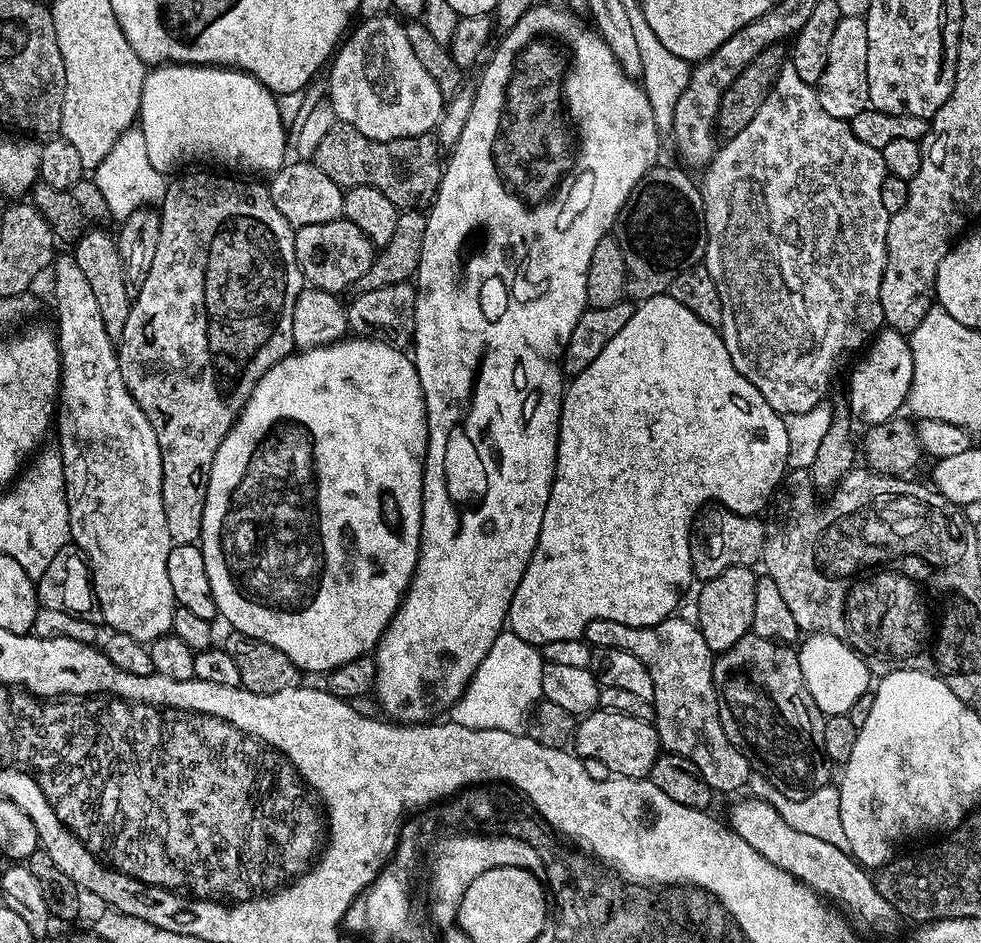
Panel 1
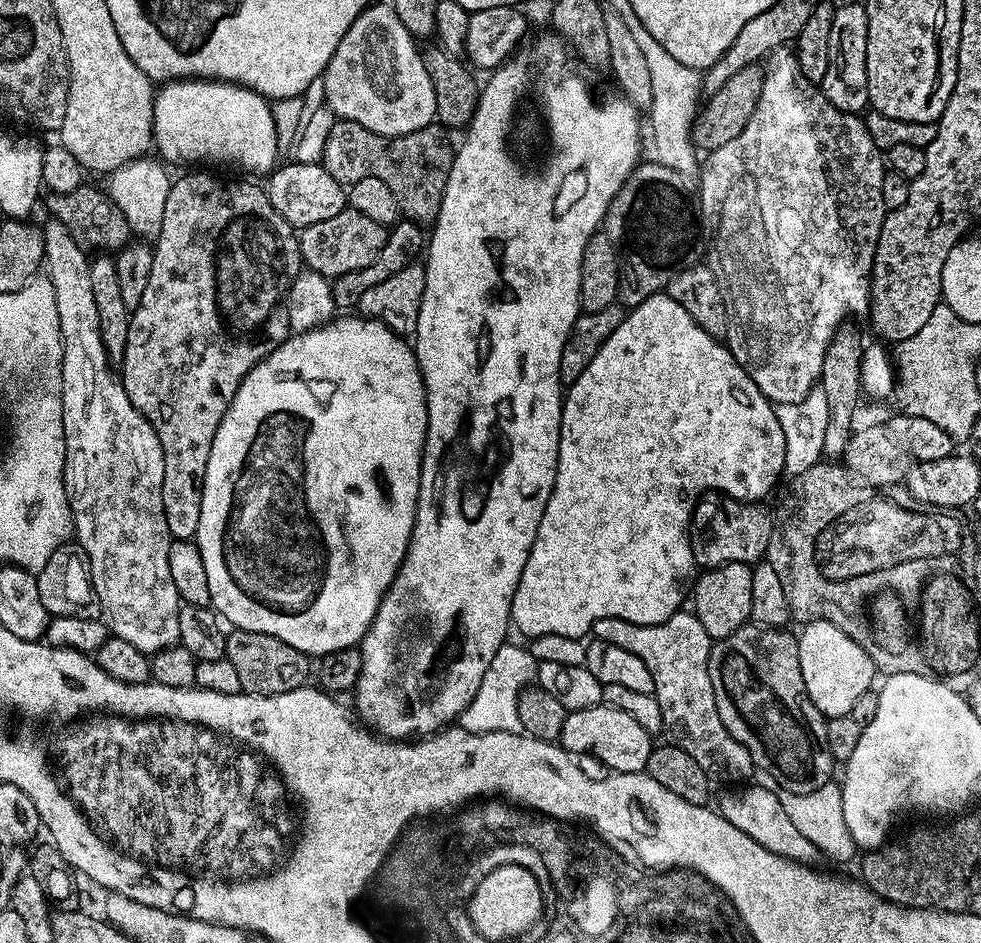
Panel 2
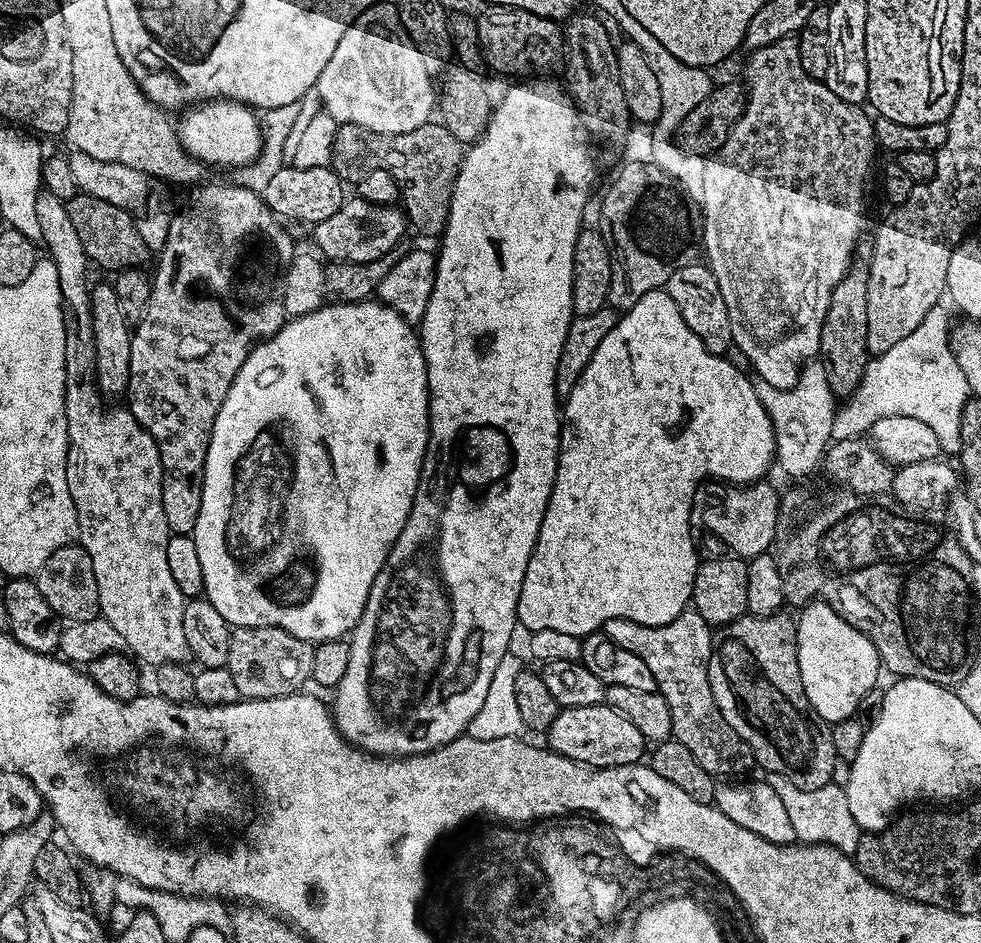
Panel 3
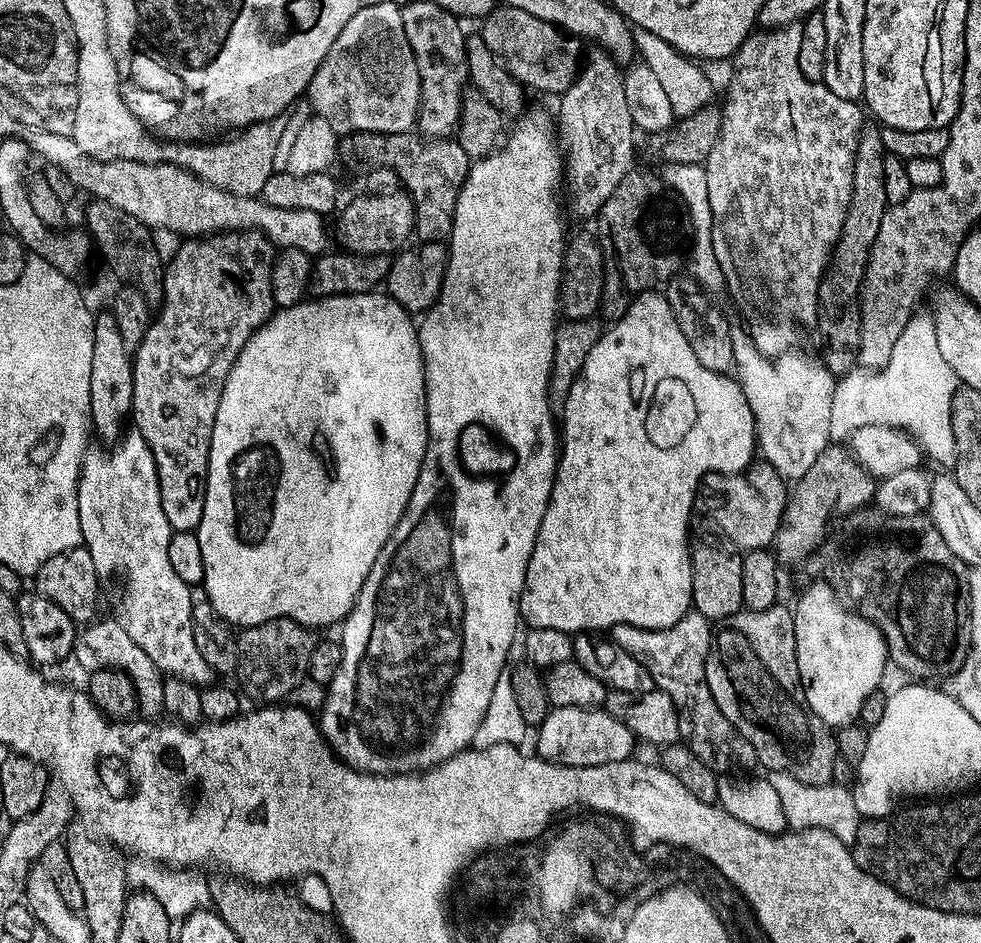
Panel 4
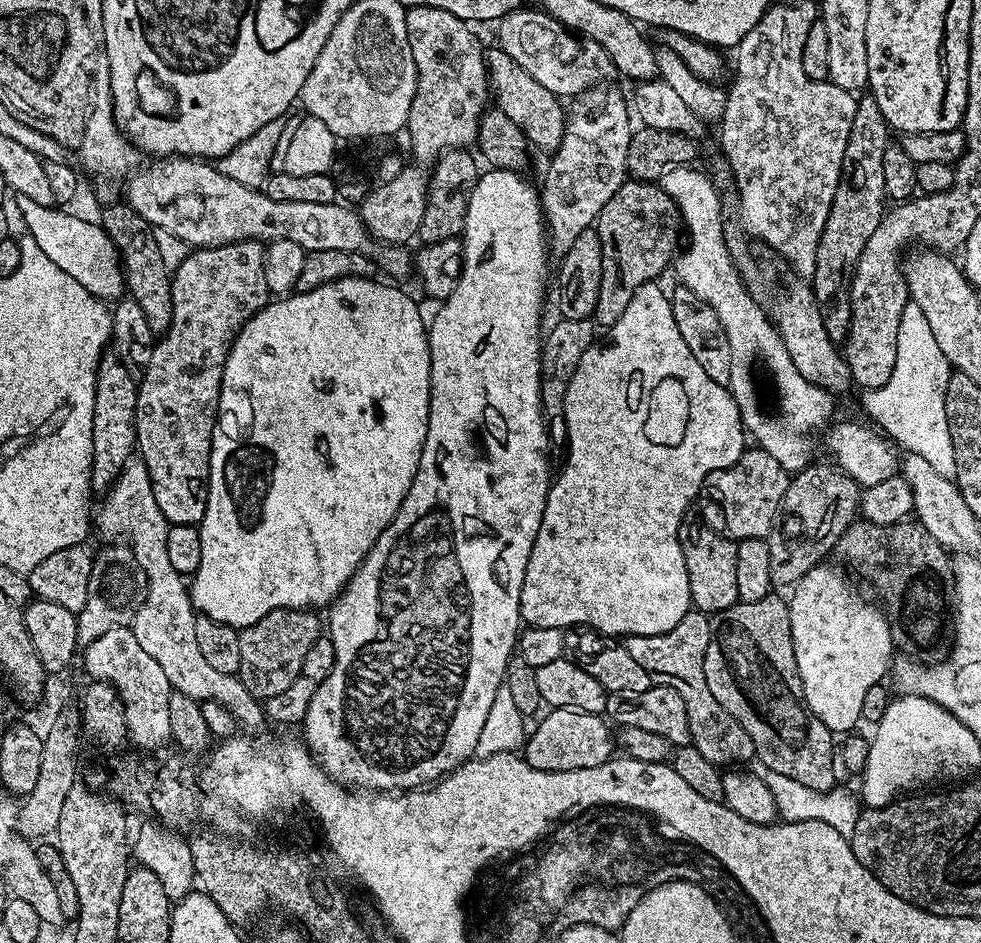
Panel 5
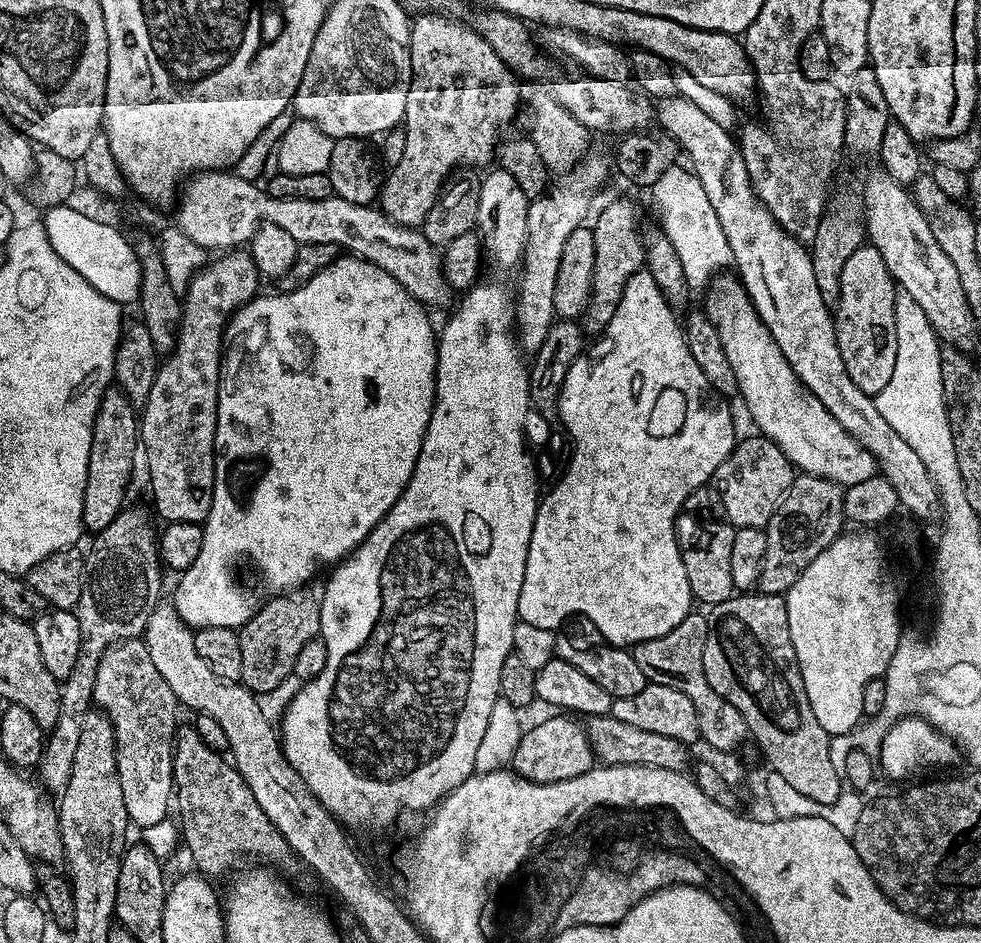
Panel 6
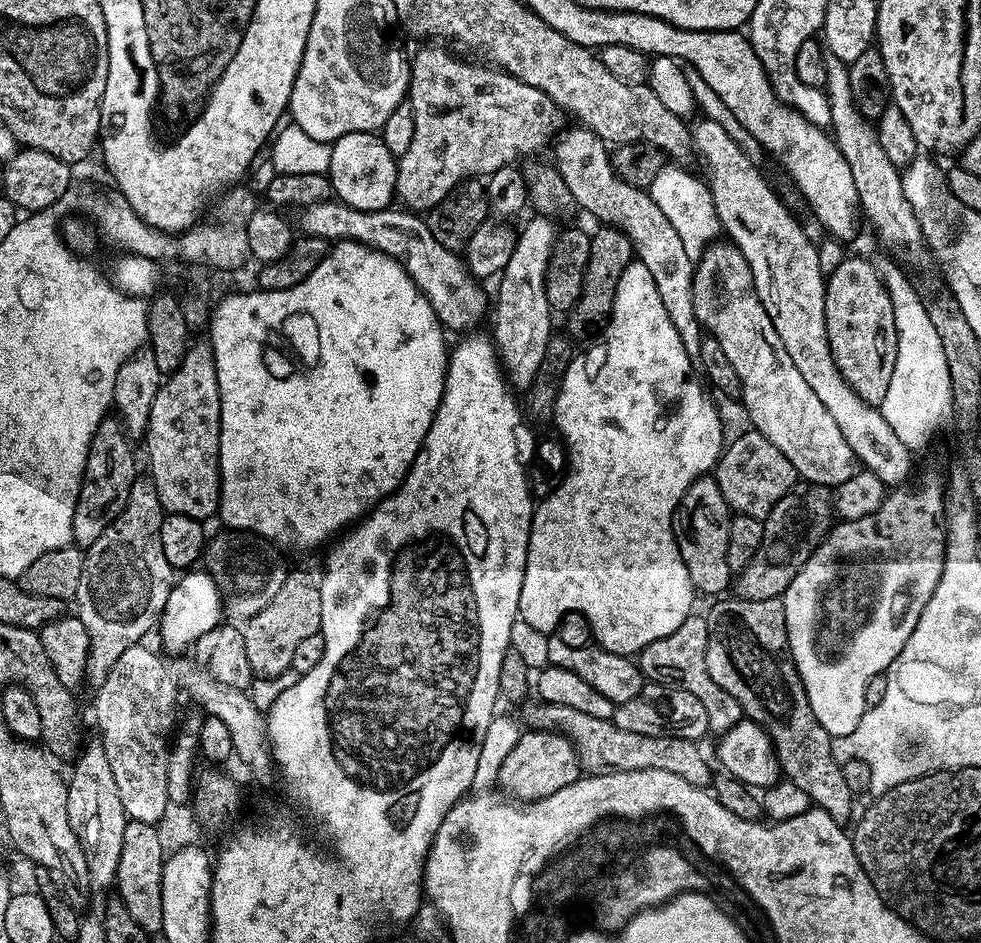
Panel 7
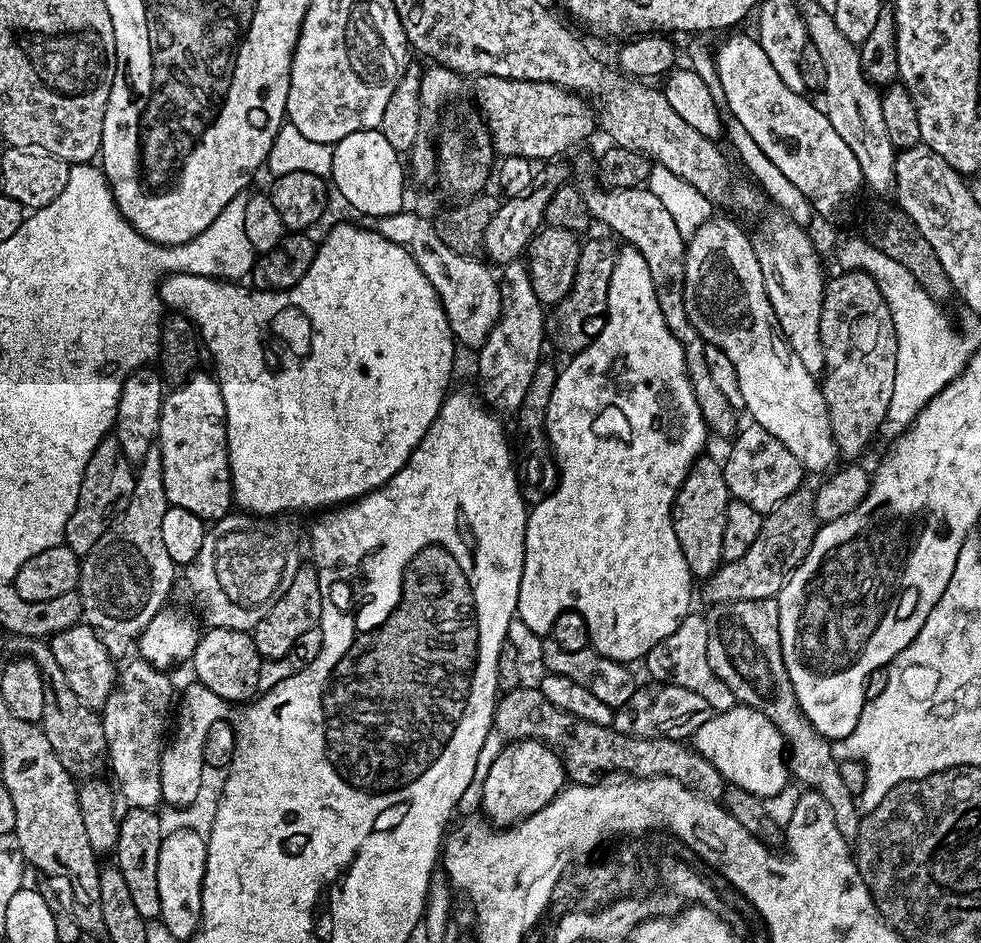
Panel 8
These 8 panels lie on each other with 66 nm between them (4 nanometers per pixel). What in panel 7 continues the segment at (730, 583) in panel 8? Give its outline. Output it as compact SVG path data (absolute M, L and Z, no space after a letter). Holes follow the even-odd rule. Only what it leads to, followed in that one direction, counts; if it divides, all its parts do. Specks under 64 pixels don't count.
M797 483L781 498L764 519L764 537L758 554L735 577L734 592L742 600L780 598L794 582L798 570L814 554L814 550L834 524L834 496L825 485Z

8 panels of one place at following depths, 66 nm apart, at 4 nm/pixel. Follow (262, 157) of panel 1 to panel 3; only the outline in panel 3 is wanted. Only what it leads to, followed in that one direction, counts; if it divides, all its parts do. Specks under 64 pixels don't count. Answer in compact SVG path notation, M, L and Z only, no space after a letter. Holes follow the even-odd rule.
M206 100L189 107L184 114L180 124L178 120L178 135L180 144L194 159L208 164L230 164L235 170L258 158L264 134L257 113L249 105L236 100Z

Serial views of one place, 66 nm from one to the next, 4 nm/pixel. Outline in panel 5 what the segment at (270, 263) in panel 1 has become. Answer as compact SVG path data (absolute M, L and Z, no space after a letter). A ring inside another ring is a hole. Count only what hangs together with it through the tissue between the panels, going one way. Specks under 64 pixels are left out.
M239 240L233 244L220 244L216 248L198 248L189 251L186 262L178 266L172 272L172 297L174 298L174 318L170 318L170 326L153 343L144 368L144 380L139 381L136 390L136 446L139 459L144 461L146 470L150 474L150 482L154 486L154 502L158 502L158 510L168 519L169 525L195 524L199 525L200 519L206 514L206 502L208 501L208 471L210 470L210 458L212 457L212 435L216 425L216 411L220 401L220 387L222 386L222 374L226 366L228 351L236 341L236 336L242 330L242 326L254 314L258 314L270 303L270 293L266 286L266 270L264 269L265 245L259 240Z

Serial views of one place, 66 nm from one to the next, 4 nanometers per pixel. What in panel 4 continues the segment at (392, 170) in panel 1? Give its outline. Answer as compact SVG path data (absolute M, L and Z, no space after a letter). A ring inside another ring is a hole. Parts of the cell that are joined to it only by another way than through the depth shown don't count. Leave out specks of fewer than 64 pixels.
M415 131L406 132L353 132L339 141L339 151L353 156L360 164L389 168L400 175L403 191L412 197L416 211L415 235L424 242L440 242L452 235L452 219L456 213L458 194L468 177L470 159L456 138L425 138Z

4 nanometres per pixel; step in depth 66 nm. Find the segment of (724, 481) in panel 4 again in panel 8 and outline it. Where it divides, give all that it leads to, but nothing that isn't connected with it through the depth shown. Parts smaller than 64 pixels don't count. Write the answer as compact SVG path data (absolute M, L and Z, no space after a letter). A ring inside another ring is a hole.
M751 422L745 424L745 428L743 425L735 433L730 458L723 467L726 486L732 500L741 500L746 506L754 506L754 510L767 514L801 487L803 480L800 479L805 479L806 473L798 458L794 458L794 454L770 434L770 430Z

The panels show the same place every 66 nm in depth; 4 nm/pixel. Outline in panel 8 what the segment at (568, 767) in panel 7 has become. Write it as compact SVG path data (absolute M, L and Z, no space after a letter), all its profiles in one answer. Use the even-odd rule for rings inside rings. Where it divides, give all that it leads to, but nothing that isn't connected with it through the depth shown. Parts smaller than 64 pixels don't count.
M513 740L505 743L502 754L498 754L486 770L480 808L493 825L511 826L542 810L542 806L551 802L565 787L564 761L557 749L541 740Z

